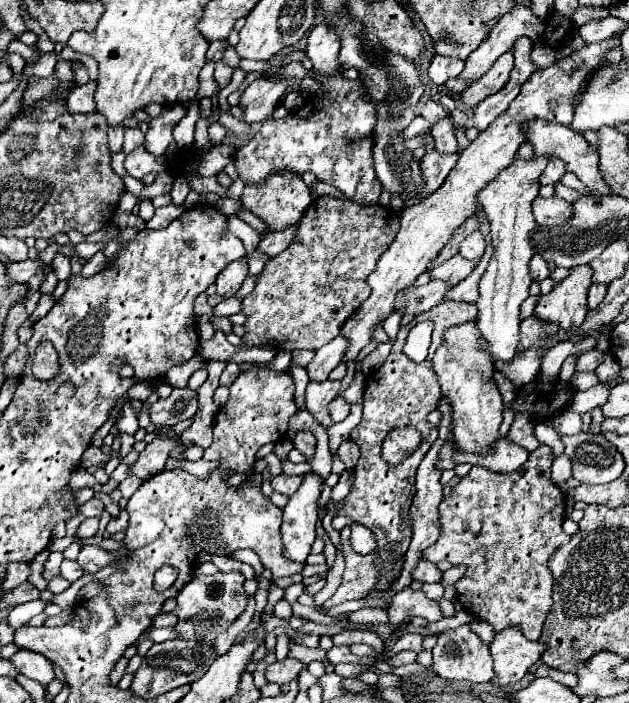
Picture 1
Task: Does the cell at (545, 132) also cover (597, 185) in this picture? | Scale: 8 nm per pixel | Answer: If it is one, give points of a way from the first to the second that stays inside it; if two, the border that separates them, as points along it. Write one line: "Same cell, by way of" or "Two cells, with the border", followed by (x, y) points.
Same cell, by way of (554, 142)

